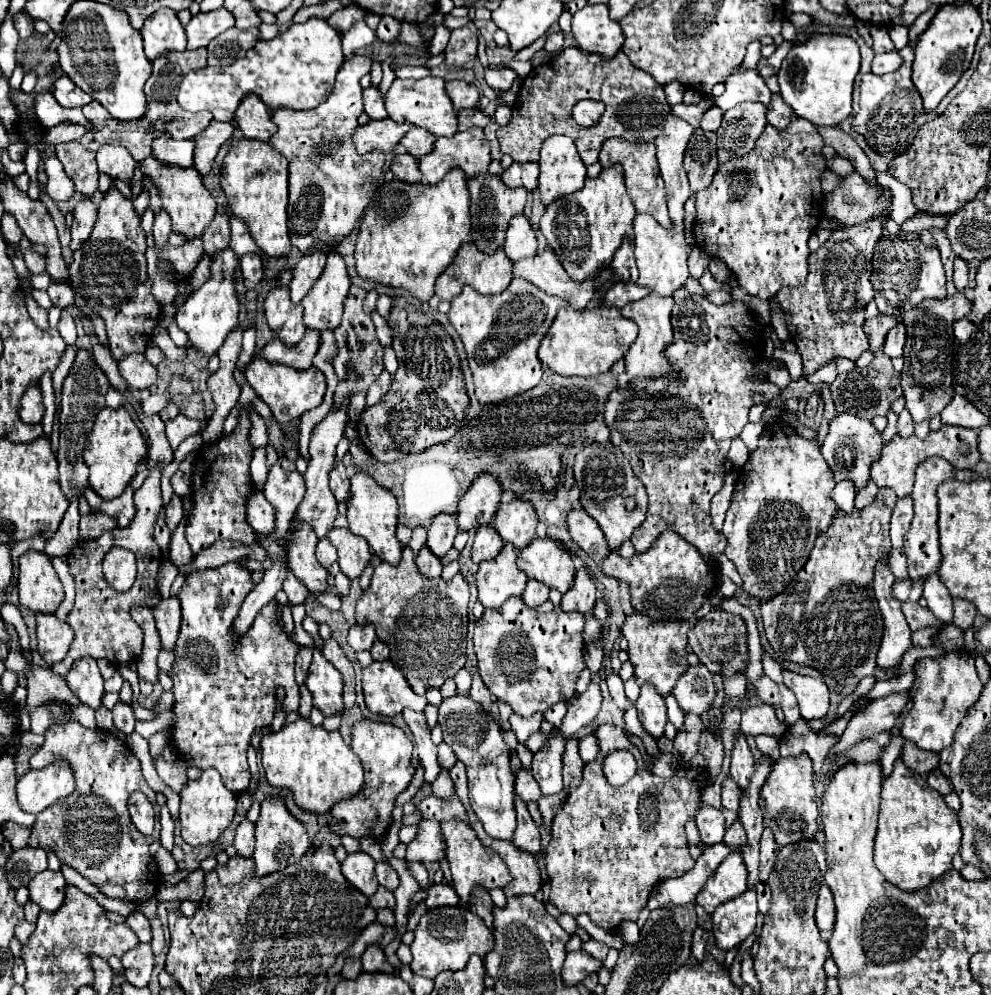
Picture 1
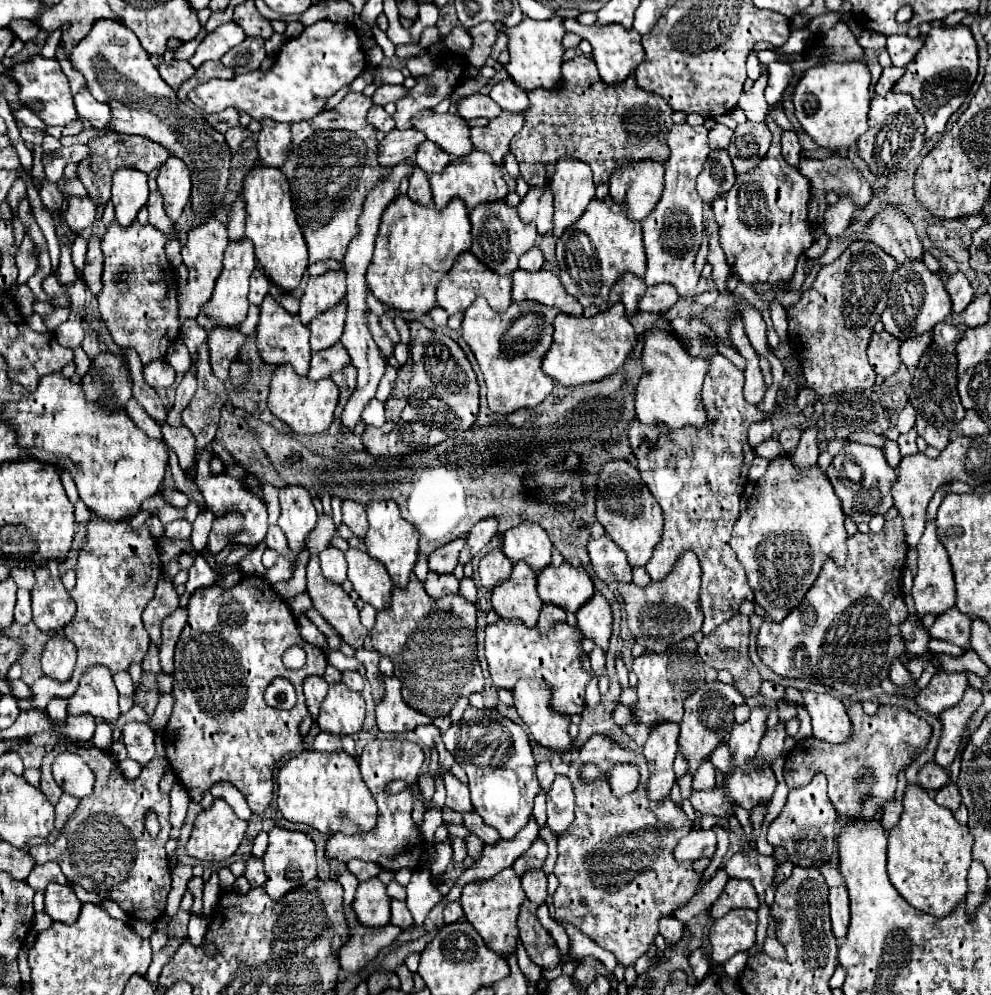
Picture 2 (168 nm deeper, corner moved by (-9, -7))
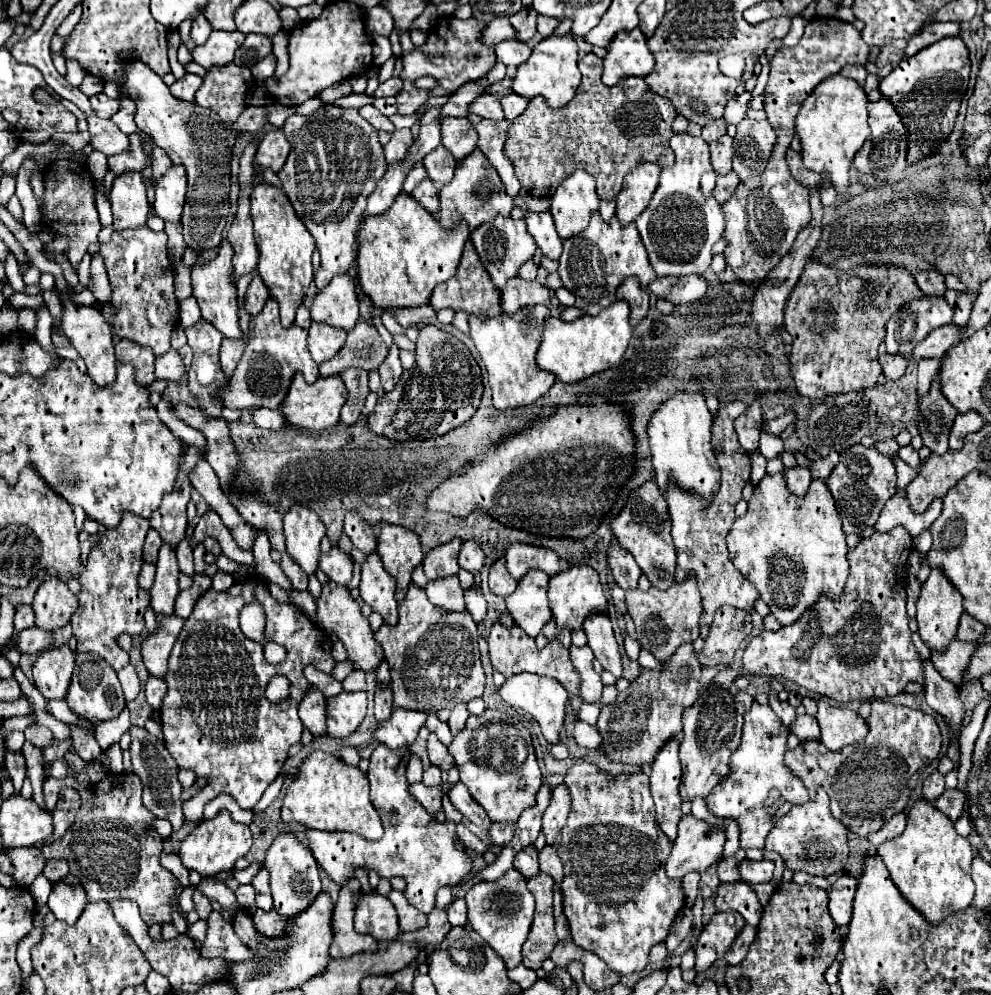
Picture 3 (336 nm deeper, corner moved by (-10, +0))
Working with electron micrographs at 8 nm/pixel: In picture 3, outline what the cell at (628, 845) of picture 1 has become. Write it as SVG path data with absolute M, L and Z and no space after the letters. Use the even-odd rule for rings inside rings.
M578 759L564 783L572 797L572 809L562 829L558 857L564 863L562 905L570 925L572 941L596 953L610 969L620 975L642 973L648 967L648 953L656 943L668 937L670 925L684 907L684 891L680 879L668 879L664 863L670 855L672 841L658 829L654 821L654 801L648 789L648 775L612 777L600 773L594 763Z

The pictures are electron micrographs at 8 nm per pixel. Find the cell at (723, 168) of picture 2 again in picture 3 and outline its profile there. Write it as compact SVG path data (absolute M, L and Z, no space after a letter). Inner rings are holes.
M732 171L732 173L728 173L728 175L718 175L718 181L716 181L716 189L712 191L712 195L716 197L716 201L720 201L720 203L724 203L724 201L728 201L728 197L732 197L732 193L736 191L736 185L738 185L740 181L738 181L738 177L736 177L736 173Z

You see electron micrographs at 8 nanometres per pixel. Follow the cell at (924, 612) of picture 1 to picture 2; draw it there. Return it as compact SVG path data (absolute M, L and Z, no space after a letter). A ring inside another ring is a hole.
M951 608L943 612L943 616L937 616L935 624L929 628L929 634L935 640L947 640L961 648L967 648L969 646L969 624L971 624L971 616L961 614L957 608Z

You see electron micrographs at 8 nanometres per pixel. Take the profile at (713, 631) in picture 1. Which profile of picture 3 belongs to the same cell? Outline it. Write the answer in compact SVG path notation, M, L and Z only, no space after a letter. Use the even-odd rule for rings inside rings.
M722 605L710 625L710 635L704 643L698 661L702 667L726 665L734 659L736 649L750 635L752 621L750 613L732 605Z

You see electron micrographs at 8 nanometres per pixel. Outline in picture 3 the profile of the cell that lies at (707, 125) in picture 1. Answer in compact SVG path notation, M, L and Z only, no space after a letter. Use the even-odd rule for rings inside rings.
M728 135L710 143L710 163L718 175L732 171L732 139Z

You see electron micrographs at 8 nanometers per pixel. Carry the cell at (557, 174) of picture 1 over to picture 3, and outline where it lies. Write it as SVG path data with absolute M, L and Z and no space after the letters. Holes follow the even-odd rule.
M582 169L566 177L550 197L550 213L562 239L580 235L580 231L588 227L592 213L598 209L600 199L596 195L594 179Z

